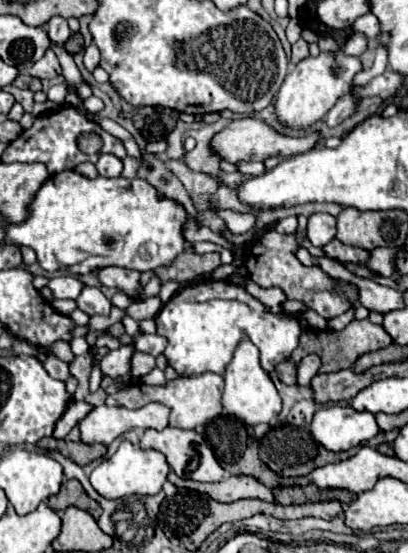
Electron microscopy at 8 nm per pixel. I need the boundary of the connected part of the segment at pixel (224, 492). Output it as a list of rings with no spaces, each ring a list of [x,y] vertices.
[[[171,471],[169,481],[179,489],[195,489],[197,493],[207,493],[211,499],[223,501],[223,503],[231,503],[237,499],[261,499],[261,501],[273,503],[271,489],[267,489],[263,483],[247,475],[227,477],[219,483],[197,483],[191,479],[181,479]]]

